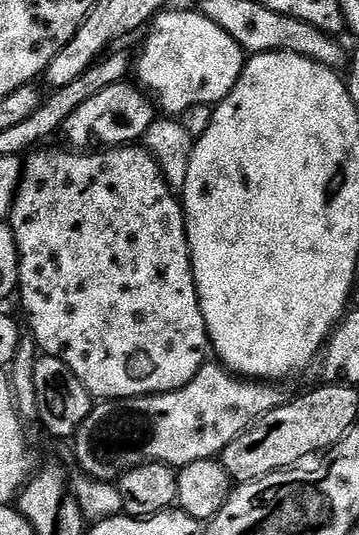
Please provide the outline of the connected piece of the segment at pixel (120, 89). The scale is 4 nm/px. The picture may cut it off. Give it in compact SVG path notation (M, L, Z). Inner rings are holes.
M128 80L103 87L99 95L87 99L71 115L63 126L64 144L73 151L89 151L94 148L92 137L101 147L120 147L140 142L155 120L155 105L148 93ZM154 109L154 113L153 113ZM69 144L69 145L68 145Z

